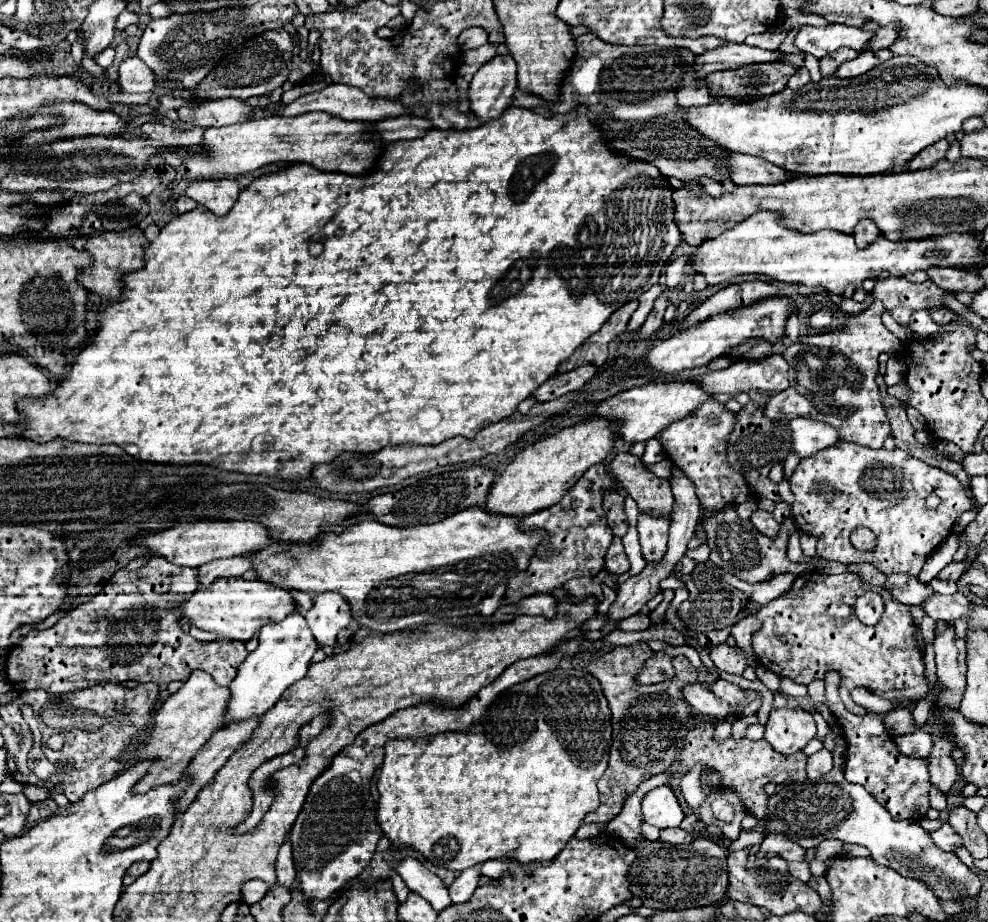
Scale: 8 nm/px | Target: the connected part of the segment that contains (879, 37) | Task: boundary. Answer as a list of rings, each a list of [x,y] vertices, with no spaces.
[[[895,24],[881,26],[881,28],[877,30],[877,34],[875,34],[875,38],[871,40],[869,50],[877,52],[877,50],[881,50],[881,48],[889,48],[897,38],[899,38],[899,28],[897,28]]]

